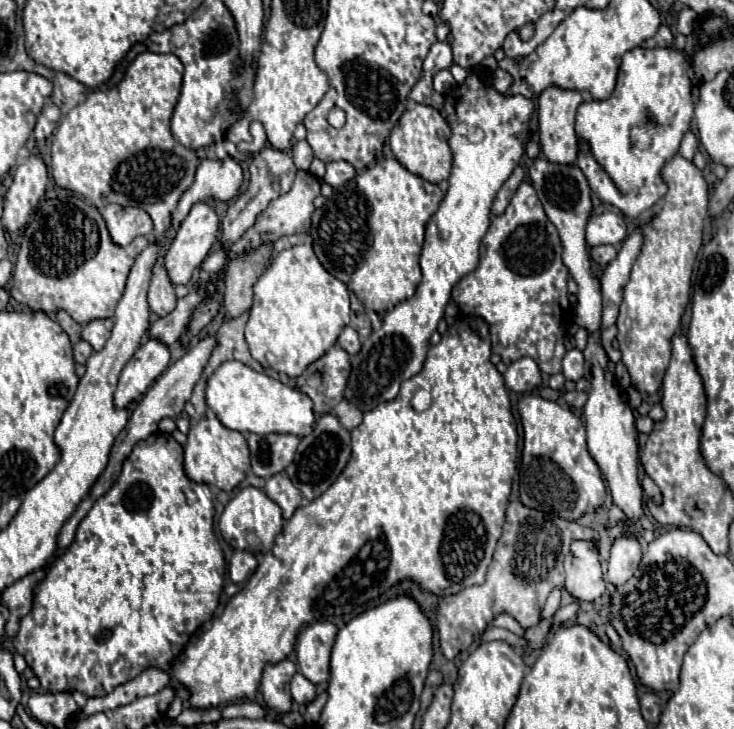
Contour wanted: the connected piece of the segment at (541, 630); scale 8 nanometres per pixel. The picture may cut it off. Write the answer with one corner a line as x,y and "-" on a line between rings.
545,619
545,621
537,623
535,627
529,627
527,633
525,633
525,639
527,639
527,643
529,643
529,649
527,649
525,653
541,647
541,645
545,643
547,635
549,635
549,629
551,629
551,619

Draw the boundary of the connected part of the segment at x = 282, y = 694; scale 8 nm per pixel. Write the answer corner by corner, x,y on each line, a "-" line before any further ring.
289,659
265,667
263,679
261,679
261,695
263,695
267,709
271,709
275,713
291,711
293,699
291,699
289,683
295,673
297,673
297,669

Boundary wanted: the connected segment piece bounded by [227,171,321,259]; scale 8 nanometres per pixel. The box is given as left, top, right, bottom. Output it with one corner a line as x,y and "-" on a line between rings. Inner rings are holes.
297,171
297,177
295,177
295,183
293,183
291,191
269,203
269,207
257,217
255,225
249,227
235,245
231,245
231,249
227,253
227,259
235,259
239,253
245,253
249,249
257,249
263,243
273,243
283,235
305,233
311,225
311,215
315,211
313,201
319,195
319,187
321,187
321,181
317,177
313,177
309,171

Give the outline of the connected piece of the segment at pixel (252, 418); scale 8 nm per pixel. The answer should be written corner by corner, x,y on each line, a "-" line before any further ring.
227,361
213,373
213,377
207,381
205,399
209,409
215,411
225,427
241,433
291,433
297,437
307,437
315,423
313,401
305,393
267,373
257,373
239,361

